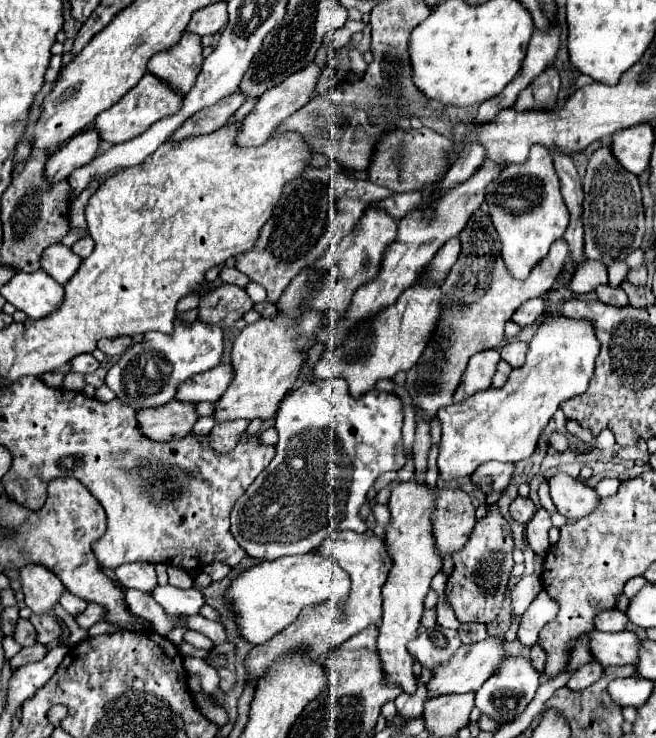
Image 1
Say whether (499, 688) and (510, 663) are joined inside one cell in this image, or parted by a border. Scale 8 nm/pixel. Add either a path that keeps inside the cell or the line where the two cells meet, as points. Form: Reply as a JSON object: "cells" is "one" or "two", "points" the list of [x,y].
{"cells":"one","points":[[508,676]]}

